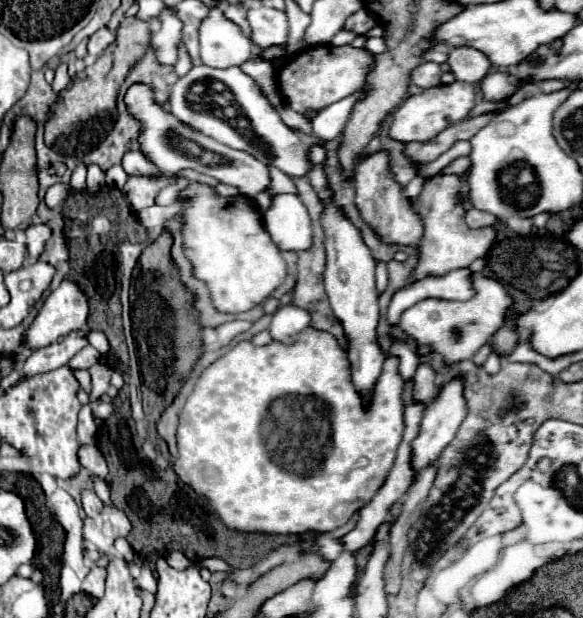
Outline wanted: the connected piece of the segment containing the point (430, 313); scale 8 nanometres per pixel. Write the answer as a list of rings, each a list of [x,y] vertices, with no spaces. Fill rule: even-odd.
[[[478,277],[474,281],[474,297],[468,301],[444,301],[444,299],[424,299],[414,307],[406,309],[400,317],[400,329],[406,339],[418,345],[418,355],[440,355],[446,365],[470,359],[490,337],[502,327],[508,307],[512,305],[510,295],[504,287],[490,277]]]

